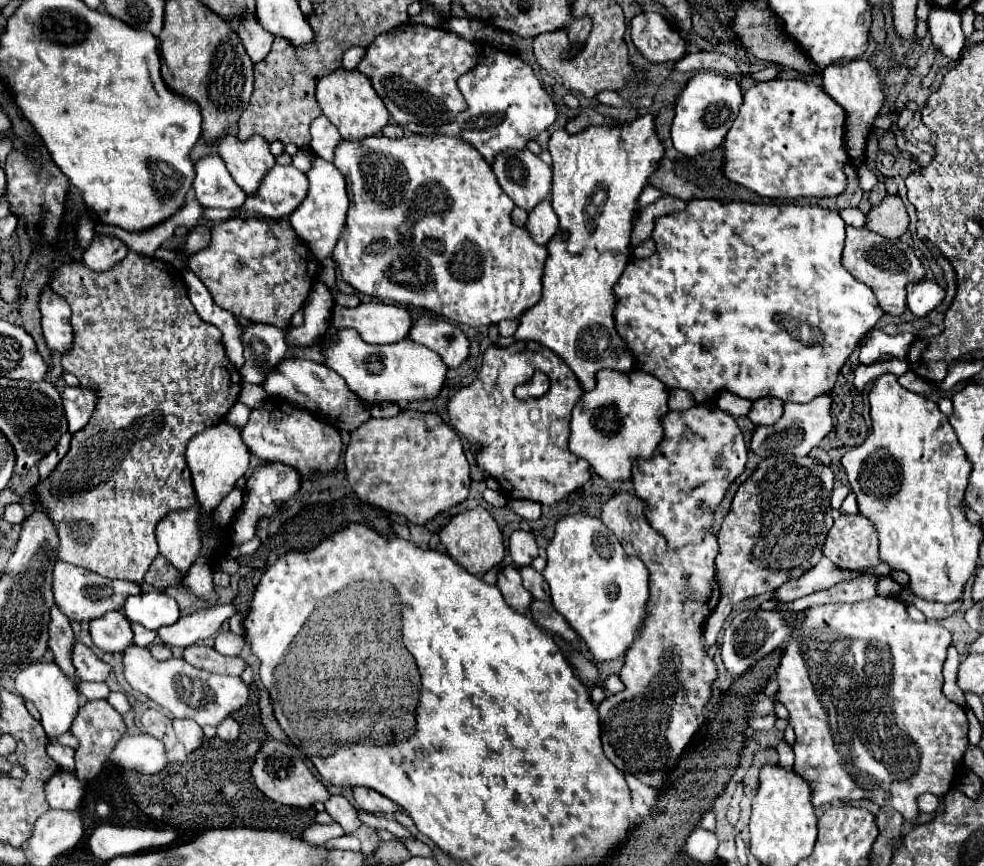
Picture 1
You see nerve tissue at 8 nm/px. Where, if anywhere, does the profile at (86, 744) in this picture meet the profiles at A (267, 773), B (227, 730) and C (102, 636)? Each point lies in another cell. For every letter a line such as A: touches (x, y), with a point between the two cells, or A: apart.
A: apart
B: apart
C: apart

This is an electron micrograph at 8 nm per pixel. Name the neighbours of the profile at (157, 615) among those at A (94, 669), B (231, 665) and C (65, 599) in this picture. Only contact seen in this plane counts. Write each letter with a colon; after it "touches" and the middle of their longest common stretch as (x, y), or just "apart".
A: apart
B: apart
C: touches (130, 596)

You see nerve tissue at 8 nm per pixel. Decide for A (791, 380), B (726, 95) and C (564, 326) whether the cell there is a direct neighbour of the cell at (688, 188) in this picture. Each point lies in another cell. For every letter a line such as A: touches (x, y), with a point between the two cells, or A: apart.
A: touches (710, 198)
B: touches (676, 148)
C: touches (662, 146)

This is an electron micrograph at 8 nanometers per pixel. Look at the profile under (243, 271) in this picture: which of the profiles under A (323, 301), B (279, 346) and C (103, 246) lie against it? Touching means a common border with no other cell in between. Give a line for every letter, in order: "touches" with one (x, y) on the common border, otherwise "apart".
A: touches (308, 293)
B: touches (269, 325)
C: apart

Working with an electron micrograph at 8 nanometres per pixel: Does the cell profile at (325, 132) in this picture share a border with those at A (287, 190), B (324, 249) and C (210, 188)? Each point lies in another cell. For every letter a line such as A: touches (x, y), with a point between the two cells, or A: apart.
A: apart
B: touches (323, 159)
C: apart

